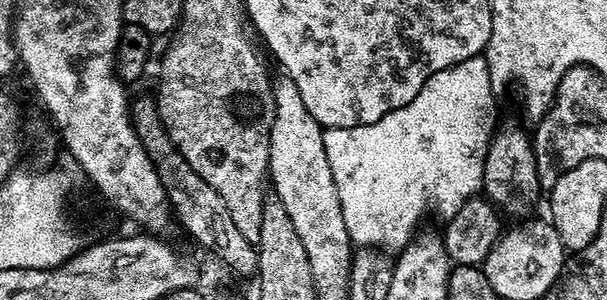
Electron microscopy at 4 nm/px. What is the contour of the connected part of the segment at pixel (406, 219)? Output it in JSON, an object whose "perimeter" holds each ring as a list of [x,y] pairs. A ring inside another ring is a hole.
{"perimeter":[[[455,64],[452,68],[433,71],[428,81],[421,85],[419,91],[413,95],[409,104],[405,104],[394,110],[394,115],[388,116],[380,128],[364,126],[362,129],[354,130],[354,134],[346,131],[336,131],[332,140],[326,143],[326,152],[330,158],[330,168],[334,174],[334,186],[338,186],[338,202],[342,202],[342,218],[346,218],[346,230],[350,234],[353,245],[362,247],[364,250],[386,250],[382,248],[404,248],[409,247],[410,241],[417,235],[418,229],[424,223],[424,215],[428,211],[441,212],[444,218],[451,218],[460,207],[468,200],[473,199],[484,186],[484,163],[488,153],[488,144],[493,138],[496,124],[496,100],[497,93],[493,92],[488,77],[487,65],[480,64]]]}

